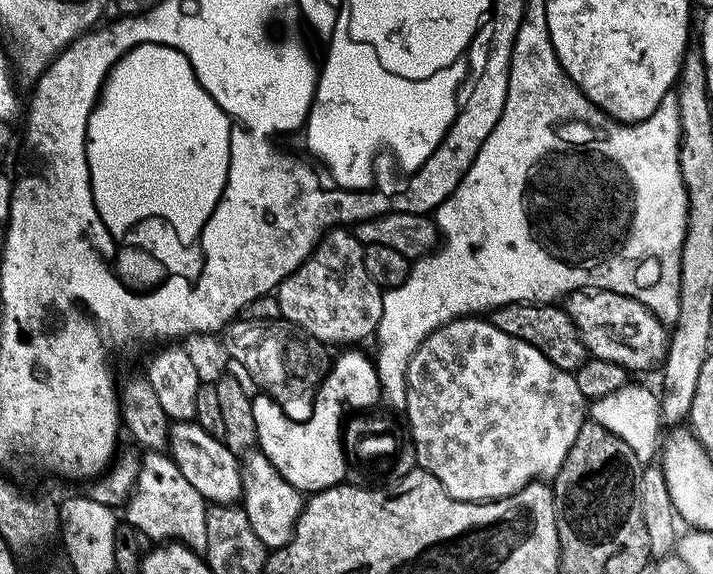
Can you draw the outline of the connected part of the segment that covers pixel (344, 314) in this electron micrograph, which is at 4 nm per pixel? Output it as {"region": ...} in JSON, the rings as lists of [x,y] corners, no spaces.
{"region":[[[337,226],[320,237],[320,243],[312,249],[312,253],[281,282],[274,295],[283,319],[301,328],[308,336],[314,337],[325,346],[344,344],[340,346],[356,346],[359,340],[373,335],[382,318],[382,298],[384,292],[379,284],[366,274],[366,266],[362,266],[364,249],[357,242],[355,235],[343,227]]]}

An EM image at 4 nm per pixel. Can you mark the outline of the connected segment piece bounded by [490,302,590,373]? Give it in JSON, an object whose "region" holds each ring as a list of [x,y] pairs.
{"region":[[[555,303],[504,304],[501,308],[491,309],[490,319],[494,326],[498,326],[498,330],[502,330],[502,334],[510,334],[510,338],[518,338],[534,346],[563,372],[574,373],[590,356],[568,313]]]}

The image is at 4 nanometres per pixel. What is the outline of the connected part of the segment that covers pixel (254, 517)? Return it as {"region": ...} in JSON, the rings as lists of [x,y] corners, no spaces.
{"region":[[[259,450],[243,453],[240,460],[240,477],[242,478],[242,507],[254,534],[262,541],[265,549],[275,550],[286,546],[296,529],[300,512],[304,508],[305,497],[297,488],[290,486],[276,467]]]}

